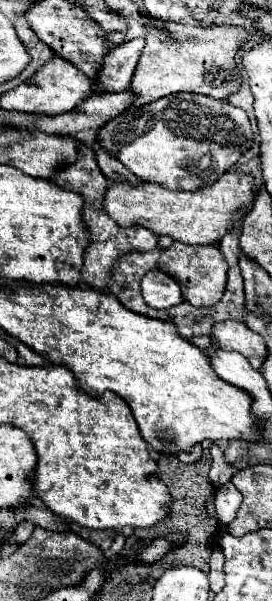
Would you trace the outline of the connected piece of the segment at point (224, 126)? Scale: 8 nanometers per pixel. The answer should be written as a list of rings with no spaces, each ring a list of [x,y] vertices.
[[[195,93],[167,95],[143,107],[129,107],[123,115],[111,119],[97,135],[101,145],[139,179],[183,191],[195,191],[201,185],[217,181],[253,145],[251,123],[247,115],[241,115],[241,109],[235,109],[225,101],[215,105],[215,99]]]

